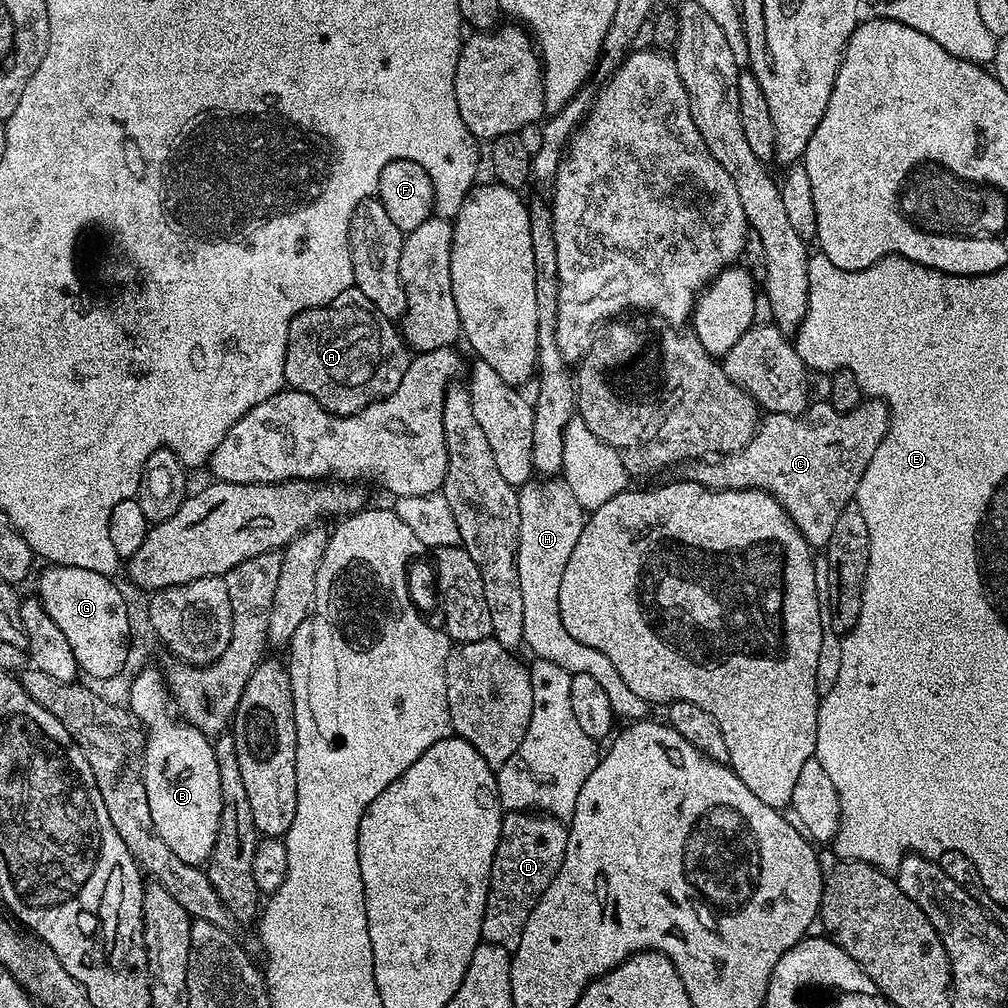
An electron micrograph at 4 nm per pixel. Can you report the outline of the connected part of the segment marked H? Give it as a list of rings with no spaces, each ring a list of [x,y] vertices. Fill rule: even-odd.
[[[548,478],[544,484],[529,482],[519,489],[518,514],[520,515],[520,541],[516,547],[518,562],[518,582],[522,586],[522,630],[524,644],[533,653],[533,657],[554,662],[554,666],[562,666],[562,670],[573,674],[590,674],[606,690],[610,698],[613,717],[624,719],[624,722],[639,722],[649,719],[650,705],[638,698],[630,686],[622,679],[622,674],[606,654],[598,654],[598,650],[590,650],[590,646],[582,646],[578,638],[570,638],[566,634],[566,626],[562,626],[562,614],[558,614],[558,586],[562,586],[562,574],[566,570],[566,562],[570,562],[570,553],[578,538],[582,538],[586,509],[574,498],[570,486],[563,479]]]

